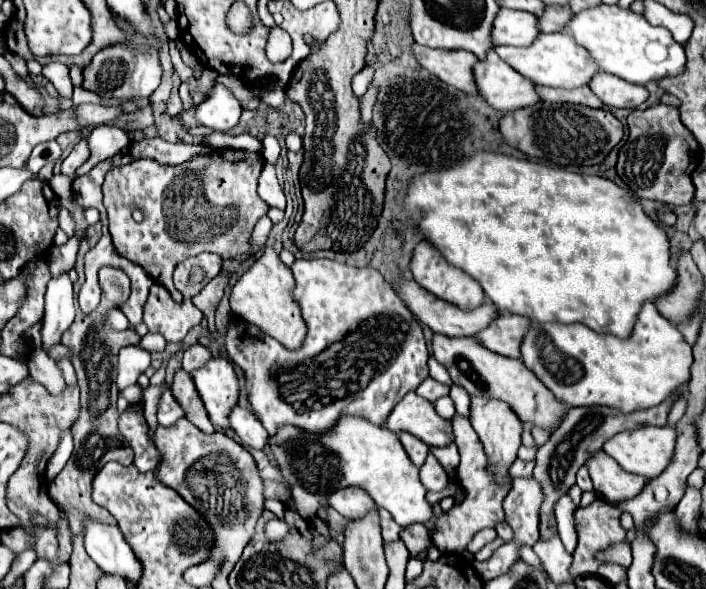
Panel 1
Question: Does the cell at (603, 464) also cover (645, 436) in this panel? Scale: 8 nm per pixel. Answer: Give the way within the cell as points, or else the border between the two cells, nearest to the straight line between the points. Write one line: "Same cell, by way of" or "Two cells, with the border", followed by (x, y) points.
Two cells, with the border (602, 450), (617, 461), (625, 471), (635, 475), (642, 475), (648, 480)

